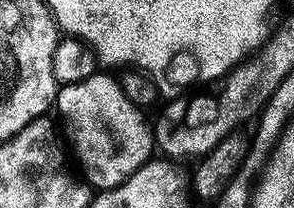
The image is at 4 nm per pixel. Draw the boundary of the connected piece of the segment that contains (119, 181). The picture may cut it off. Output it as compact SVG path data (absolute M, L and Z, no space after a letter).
M94 73L78 83L64 84L55 100L55 111L61 114L65 135L85 174L84 182L98 192L112 191L128 182L143 164L150 162L153 151L153 131L141 116L142 108L135 106L123 93L120 82L109 75Z

